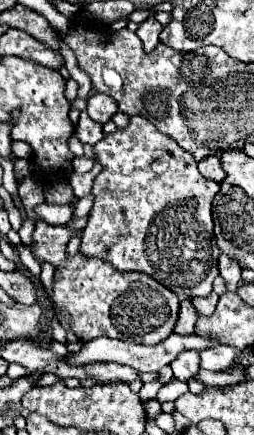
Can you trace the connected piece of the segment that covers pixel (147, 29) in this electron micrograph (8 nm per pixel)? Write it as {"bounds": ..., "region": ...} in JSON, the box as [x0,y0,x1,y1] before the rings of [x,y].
{"bounds":[136,16,162,52],"region":[[[150,16],[148,20],[144,20],[144,22],[138,24],[136,34],[138,34],[138,38],[142,40],[146,52],[152,52],[152,50],[156,48],[156,44],[160,42],[160,38],[158,38],[160,32],[162,32],[162,24],[160,24],[154,16]]]}

